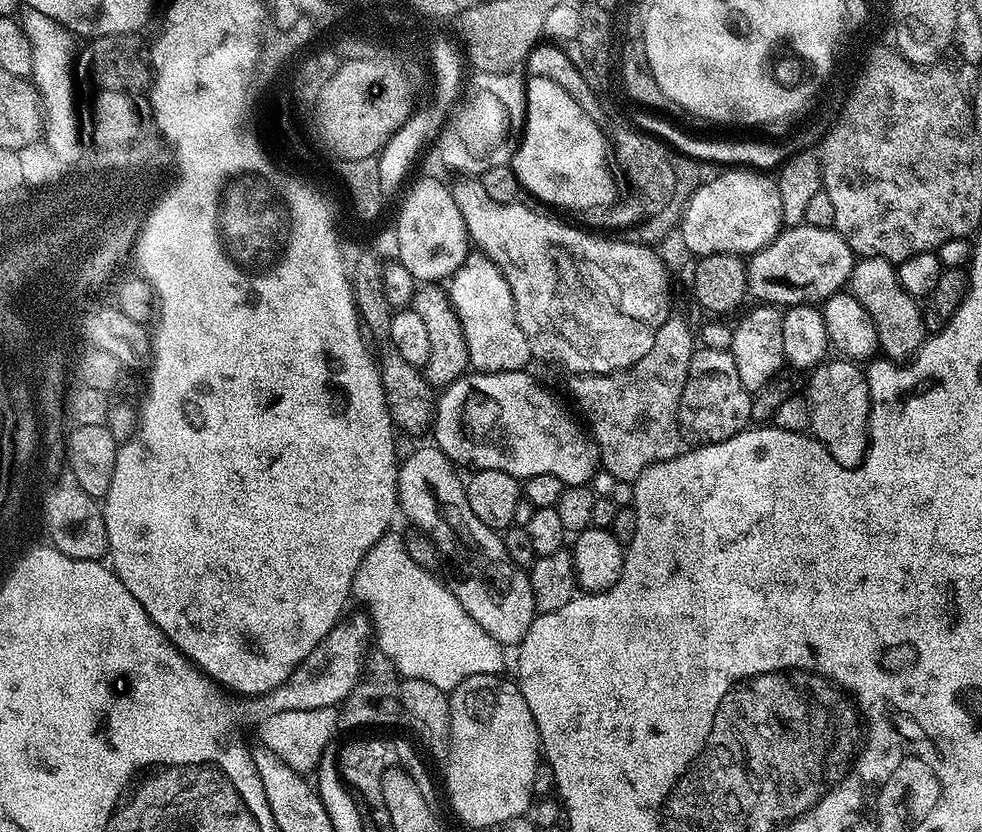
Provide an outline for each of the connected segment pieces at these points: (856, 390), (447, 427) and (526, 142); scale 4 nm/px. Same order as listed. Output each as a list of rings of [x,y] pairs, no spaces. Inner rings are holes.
[[[843,358],[829,359],[811,369],[806,395],[812,409],[811,435],[844,468],[856,468],[868,453],[868,415],[872,399],[868,397],[868,377],[859,363]]]
[[[529,371],[470,372],[441,391],[432,433],[438,449],[458,466],[501,470],[519,480],[550,473],[568,487],[588,484],[601,465],[595,440],[573,416]]]
[[[534,76],[527,81],[522,135],[520,149],[515,149],[510,161],[521,189],[552,208],[610,208],[617,203],[616,180],[608,169],[610,144],[605,129],[598,127],[590,114],[550,78]]]

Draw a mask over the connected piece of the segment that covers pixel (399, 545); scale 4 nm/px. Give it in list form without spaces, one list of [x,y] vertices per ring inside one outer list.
[[[389,530],[374,542],[374,546],[370,546],[362,558],[354,574],[352,596],[355,603],[357,600],[365,608],[361,609],[366,613],[373,633],[392,644],[392,665],[401,677],[422,678],[422,682],[430,682],[430,686],[438,686],[442,691],[451,693],[453,688],[474,674],[497,675],[504,664],[505,649],[497,640],[490,638],[490,634],[486,634],[486,630],[482,630],[482,626],[478,626],[478,622],[466,614],[466,610],[462,610],[451,587],[436,578],[433,573],[414,563],[410,554],[406,554],[403,535],[399,531]]]

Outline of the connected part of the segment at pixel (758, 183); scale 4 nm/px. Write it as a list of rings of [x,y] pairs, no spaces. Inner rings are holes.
[[[740,166],[722,172],[721,176],[701,183],[680,219],[678,237],[685,250],[693,252],[696,258],[708,255],[747,257],[759,248],[765,248],[784,224],[782,198],[778,198],[778,186],[771,175]]]

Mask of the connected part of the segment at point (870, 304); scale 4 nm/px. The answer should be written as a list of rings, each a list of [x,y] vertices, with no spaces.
[[[882,258],[857,259],[856,265],[852,268],[852,279],[850,291],[862,306],[874,318],[874,326],[878,330],[879,351],[887,359],[893,362],[907,362],[916,355],[916,352],[926,339],[924,332],[924,316],[920,313],[917,297],[906,294],[896,277],[896,268]]]

